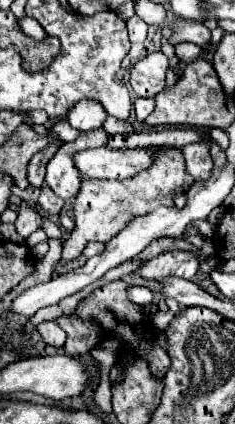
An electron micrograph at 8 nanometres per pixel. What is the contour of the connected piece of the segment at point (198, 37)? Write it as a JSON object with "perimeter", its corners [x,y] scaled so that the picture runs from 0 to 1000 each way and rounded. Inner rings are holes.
{"perimeter":[[[753,45],[736,54],[736,83],[719,87],[728,106],[804,97],[804,101],[838,101],[847,111],[864,111],[889,92],[898,92],[898,73],[864,54],[813,54],[813,50],[779,50],[779,45]]]}

